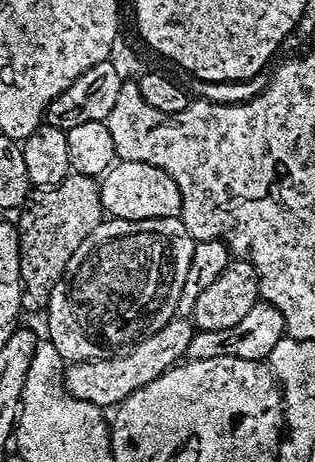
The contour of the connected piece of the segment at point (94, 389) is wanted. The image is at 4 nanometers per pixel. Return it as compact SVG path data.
M188 316L172 317L166 325L159 327L155 335L140 341L128 351L122 351L112 357L98 357L96 361L74 361L63 373L63 389L69 396L102 407L116 407L127 395L131 395L139 387L159 379L174 365L185 357L187 347L191 347L191 339L195 326Z

